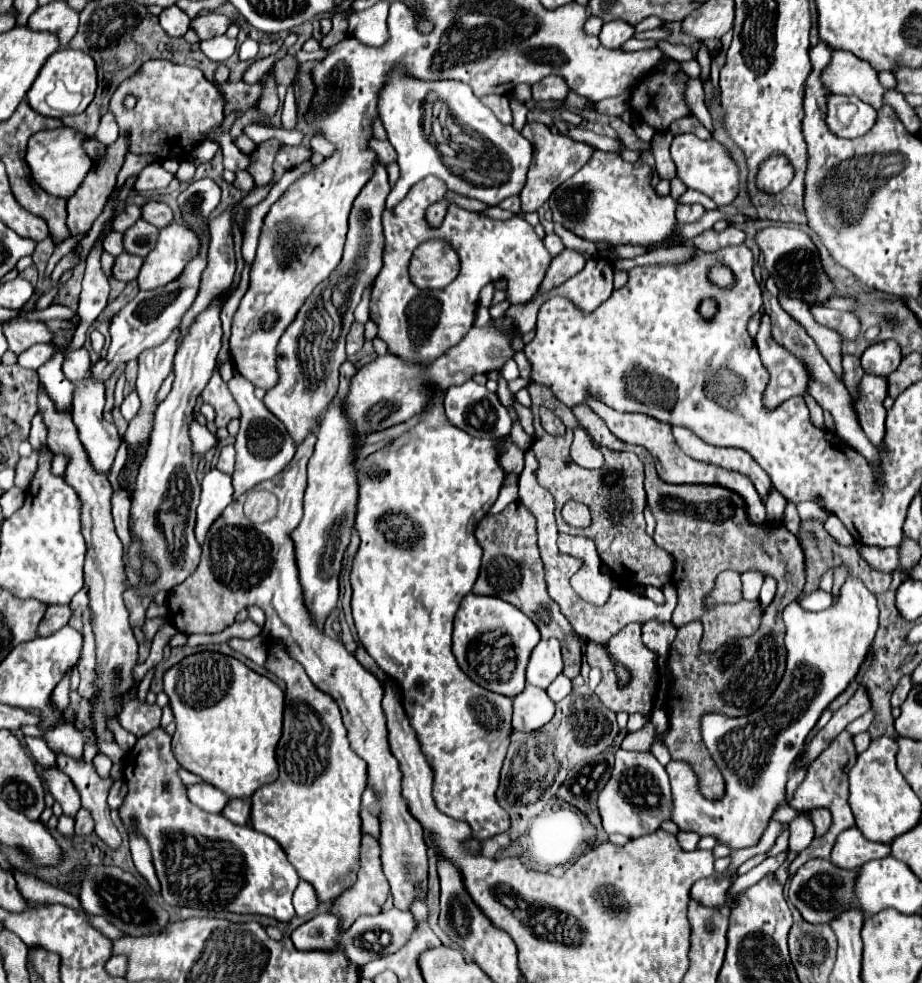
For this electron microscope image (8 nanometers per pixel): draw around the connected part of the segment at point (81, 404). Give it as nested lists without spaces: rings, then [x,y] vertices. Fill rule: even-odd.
[[[67,340],[67,346],[63,346],[63,354],[65,354],[65,360],[63,360],[63,374],[65,378],[69,378],[69,382],[75,386],[75,392],[73,392],[73,422],[77,424],[79,428],[79,436],[81,436],[81,442],[85,444],[85,450],[89,454],[89,460],[93,464],[93,468],[97,468],[97,472],[103,472],[107,474],[111,464],[113,464],[113,458],[115,458],[115,452],[121,444],[119,440],[119,434],[117,434],[117,428],[107,422],[103,418],[103,404],[105,404],[105,384],[93,376],[91,372],[91,358],[89,358],[89,350],[85,346],[81,348],[71,348],[69,346],[71,340]]]

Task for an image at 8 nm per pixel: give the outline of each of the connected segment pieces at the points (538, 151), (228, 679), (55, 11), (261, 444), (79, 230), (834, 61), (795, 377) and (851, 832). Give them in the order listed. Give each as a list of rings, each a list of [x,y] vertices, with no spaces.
[[[529,122],[521,134],[533,144],[533,158],[529,166],[529,174],[527,174],[527,184],[523,186],[519,198],[521,198],[521,212],[535,212],[539,210],[549,196],[553,194],[553,190],[563,184],[565,180],[569,180],[593,154],[593,150],[589,150],[587,144],[583,142],[571,142],[571,138],[563,136],[563,134],[553,134],[545,124],[539,122]]]
[[[197,652],[183,658],[163,674],[163,692],[169,696],[177,726],[171,748],[185,770],[213,784],[229,798],[251,798],[259,786],[277,778],[275,746],[281,736],[285,692],[275,682],[253,672],[231,656],[219,652]]]
[[[65,2],[45,4],[29,16],[29,28],[37,32],[55,34],[59,38],[61,48],[65,48],[69,40],[75,36],[77,24],[79,24],[79,14],[71,10]]]
[[[233,376],[229,380],[229,390],[241,410],[241,418],[239,418],[241,428],[239,428],[237,442],[235,442],[237,464],[235,464],[235,472],[233,472],[233,486],[235,486],[233,496],[239,498],[243,492],[251,490],[259,482],[277,476],[277,472],[281,472],[285,468],[285,464],[289,464],[289,460],[295,454],[295,440],[289,436],[289,432],[285,430],[281,420],[277,420],[277,416],[273,416],[265,408],[265,404],[255,398],[255,394],[251,392],[249,380],[245,380],[243,376]]]
[[[119,136],[119,140],[107,148],[107,154],[89,170],[89,174],[85,176],[85,180],[77,188],[77,192],[67,200],[67,230],[69,230],[71,238],[87,234],[91,230],[91,224],[95,222],[95,218],[103,212],[103,208],[107,204],[107,198],[111,196],[111,192],[115,188],[117,172],[121,170],[121,164],[123,164],[123,156],[125,154],[127,154],[125,136]]]
[[[831,50],[831,62],[821,74],[821,82],[829,92],[857,96],[873,108],[883,106],[885,88],[877,80],[877,72],[861,58],[845,50]]]
[[[765,313],[761,319],[759,332],[755,336],[761,362],[769,372],[769,384],[763,394],[763,406],[777,408],[791,396],[807,392],[807,370],[805,366],[789,354],[785,348],[773,342],[771,338],[771,320]]]
[[[853,826],[843,830],[837,836],[837,842],[831,852],[831,864],[837,868],[857,868],[873,858],[885,858],[891,854],[889,844],[879,844],[879,842],[869,842],[863,838],[863,834]]]

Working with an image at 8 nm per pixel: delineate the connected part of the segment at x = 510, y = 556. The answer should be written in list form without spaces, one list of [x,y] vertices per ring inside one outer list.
[[[511,502],[501,514],[485,516],[477,524],[475,536],[483,548],[483,564],[473,592],[495,596],[517,606],[525,616],[535,622],[541,632],[541,638],[559,638],[563,654],[563,674],[567,678],[575,678],[581,668],[581,646],[577,644],[577,640],[573,640],[575,632],[567,624],[567,618],[559,614],[557,604],[547,594],[547,586],[543,580],[543,564],[537,550],[533,516],[521,502]]]

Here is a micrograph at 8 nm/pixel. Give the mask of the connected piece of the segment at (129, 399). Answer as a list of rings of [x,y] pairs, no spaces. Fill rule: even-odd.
[[[133,390],[131,394],[125,396],[125,400],[123,400],[123,404],[121,404],[121,414],[123,414],[123,418],[125,418],[127,422],[131,422],[131,420],[139,414],[139,408],[141,408],[141,400],[139,400],[137,390]]]

